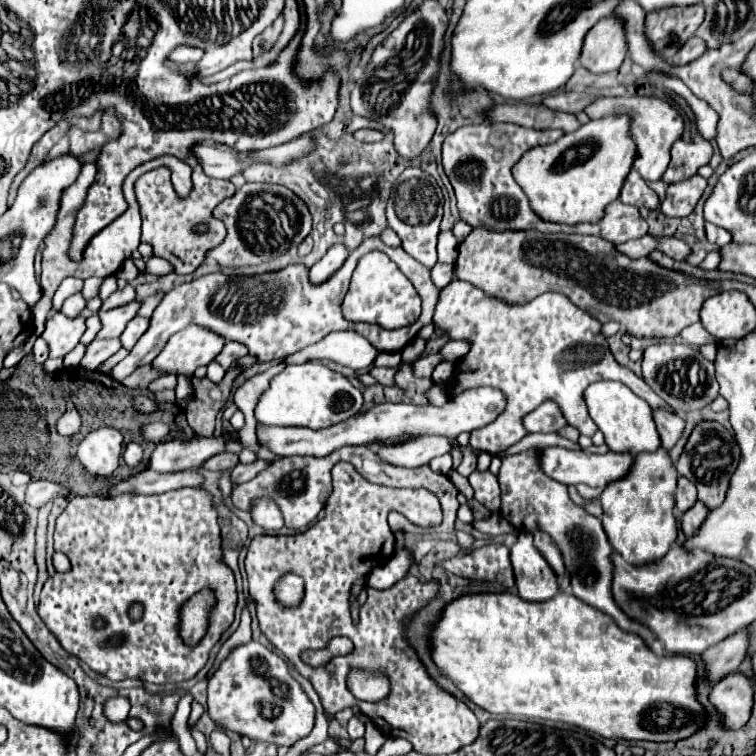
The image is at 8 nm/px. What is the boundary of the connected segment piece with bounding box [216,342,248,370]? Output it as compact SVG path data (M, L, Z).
M226 342L224 350L218 354L216 362L220 362L220 364L228 370L238 358L242 358L242 356L246 356L246 354L248 354L248 348L244 348L240 342Z

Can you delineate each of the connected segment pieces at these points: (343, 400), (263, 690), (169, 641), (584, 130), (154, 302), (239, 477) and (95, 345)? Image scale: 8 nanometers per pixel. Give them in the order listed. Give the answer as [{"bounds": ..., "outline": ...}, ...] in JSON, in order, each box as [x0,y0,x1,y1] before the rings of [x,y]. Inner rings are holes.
[{"bounds":[256,360,362,428],"outline":[[[308,360],[304,364],[288,366],[272,380],[270,388],[260,396],[256,418],[266,426],[328,428],[340,420],[346,420],[348,416],[358,414],[362,404],[362,390],[352,386],[344,374],[334,372],[316,360]]]},{"bounds":[208,642,316,746],"outline":[[[260,642],[240,644],[222,660],[208,680],[208,712],[232,732],[276,746],[292,746],[302,740],[312,732],[316,720],[316,708],[292,678],[286,660]]]},{"bounds":[38,488,238,684],"outline":[[[180,488],[152,496],[126,492],[124,496],[114,498],[72,498],[66,510],[58,516],[54,550],[64,552],[70,558],[72,568],[66,574],[54,574],[46,580],[40,592],[38,614],[50,632],[56,634],[66,652],[74,654],[94,672],[106,678],[116,682],[132,678],[150,684],[190,680],[204,668],[210,650],[220,640],[222,632],[234,622],[238,600],[234,574],[222,562],[222,538],[212,494],[202,488]],[[196,514],[204,514],[202,522],[194,518]],[[204,588],[212,588],[216,604],[208,620],[206,636],[198,644],[188,646],[178,634],[180,608],[190,600],[190,596]],[[132,604],[142,604],[144,608],[142,618],[136,622],[128,616],[128,608]],[[96,620],[102,620],[104,626],[96,628]],[[114,634],[122,634],[124,644],[116,648],[104,648],[104,640]]]},{"bounds":[512,114,636,224],"outline":[[[612,114],[590,120],[558,142],[528,150],[512,168],[512,174],[544,220],[564,224],[596,222],[604,214],[606,204],[618,198],[634,158],[636,144],[630,138],[630,116]]]},{"bounds":[138,292,164,316],"outline":[[[158,292],[158,294],[154,294],[154,296],[150,296],[150,298],[146,298],[144,300],[144,304],[142,304],[142,308],[138,310],[138,314],[140,316],[152,316],[152,312],[154,312],[154,308],[160,304],[160,300],[162,300],[162,296],[164,296],[164,292]]]},{"bounds":[230,460,270,484],"outline":[[[256,460],[256,462],[252,462],[252,464],[238,464],[232,472],[230,472],[230,478],[232,478],[232,482],[234,484],[242,484],[242,482],[248,482],[248,480],[252,480],[258,472],[262,472],[264,468],[268,468],[268,464],[270,464],[270,460]]]},{"bounds":[82,338,122,370],"outline":[[[118,338],[112,340],[94,340],[92,344],[88,344],[88,352],[82,360],[82,368],[86,370],[96,370],[102,362],[106,362],[110,356],[114,356],[118,350],[122,348]]]}]

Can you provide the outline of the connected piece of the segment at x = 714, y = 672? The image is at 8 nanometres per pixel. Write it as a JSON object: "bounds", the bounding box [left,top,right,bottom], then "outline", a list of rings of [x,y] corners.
{"bounds":[702,630,750,680],"outline":[[[740,630],[728,638],[724,638],[720,644],[708,648],[702,658],[706,662],[706,672],[710,680],[720,680],[730,672],[736,672],[742,660],[746,658],[750,646],[750,632]]]}

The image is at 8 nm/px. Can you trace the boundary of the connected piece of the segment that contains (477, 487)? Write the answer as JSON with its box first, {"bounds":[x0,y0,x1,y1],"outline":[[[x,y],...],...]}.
{"bounds":[470,470,500,512],"outline":[[[488,470],[488,472],[472,472],[470,474],[470,484],[474,488],[474,498],[486,506],[490,512],[500,510],[500,488],[498,488],[498,478]]]}

